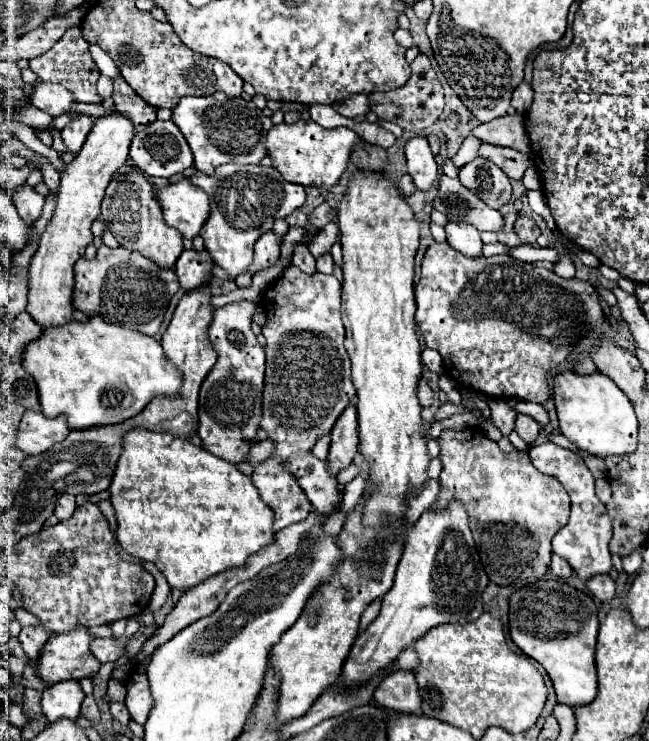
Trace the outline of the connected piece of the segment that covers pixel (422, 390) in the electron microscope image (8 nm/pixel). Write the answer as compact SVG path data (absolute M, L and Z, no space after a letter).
M421 380L421 384L419 384L419 402L421 402L421 406L423 408L429 408L431 404L433 404L433 390L429 388L429 384L427 384L427 380Z

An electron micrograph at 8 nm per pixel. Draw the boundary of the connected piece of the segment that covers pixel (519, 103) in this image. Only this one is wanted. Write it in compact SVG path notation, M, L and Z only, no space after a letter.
M521 82L515 92L513 92L513 98L511 98L511 106L519 112L519 114L525 114L529 108L531 108L531 102L533 102L533 90L527 82Z

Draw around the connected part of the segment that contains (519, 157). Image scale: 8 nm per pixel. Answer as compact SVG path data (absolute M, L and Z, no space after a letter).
M481 144L479 156L489 158L493 164L497 164L511 180L521 180L525 170L531 166L529 156L521 154L513 148L503 148L503 146L493 146L493 144Z

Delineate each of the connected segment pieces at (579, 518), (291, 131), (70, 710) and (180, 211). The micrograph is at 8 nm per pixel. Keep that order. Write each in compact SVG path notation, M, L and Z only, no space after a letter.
M545 442L541 446L531 446L529 456L531 456L533 466L539 472L555 476L563 484L567 494L571 496L571 518L555 534L553 552L557 556L565 558L581 580L589 580L597 574L609 574L609 570L611 570L609 540L613 536L613 524L611 524L605 504L595 494L595 480L593 480L589 468L583 464L583 458L579 458L575 452L565 450L553 442Z
M299 120L295 124L279 124L273 126L267 136L267 150L273 158L273 166L283 174L285 180L301 186L315 186L321 190L331 190L351 162L351 154L355 146L365 144L363 136L359 136L351 128L323 128L317 122Z
M77 680L57 682L43 690L41 696L43 714L47 716L49 722L55 722L59 718L77 718L83 698L85 694Z
M175 182L157 190L165 222L185 238L199 236L209 218L209 194L191 182Z

